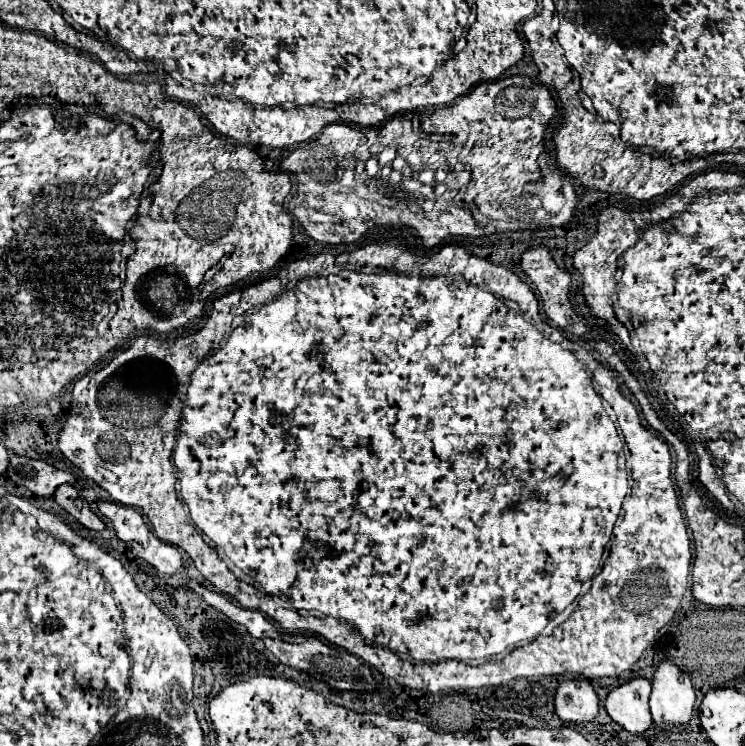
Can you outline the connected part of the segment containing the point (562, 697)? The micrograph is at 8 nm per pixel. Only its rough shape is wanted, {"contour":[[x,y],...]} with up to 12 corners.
{"contour":[[582,679],[562,681],[554,695],[566,723],[598,715],[598,695]]}

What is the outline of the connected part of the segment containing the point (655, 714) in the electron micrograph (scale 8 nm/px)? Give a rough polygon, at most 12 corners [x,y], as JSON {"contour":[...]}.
{"contour":[[674,661],[652,677],[656,725],[688,723],[694,685]]}

